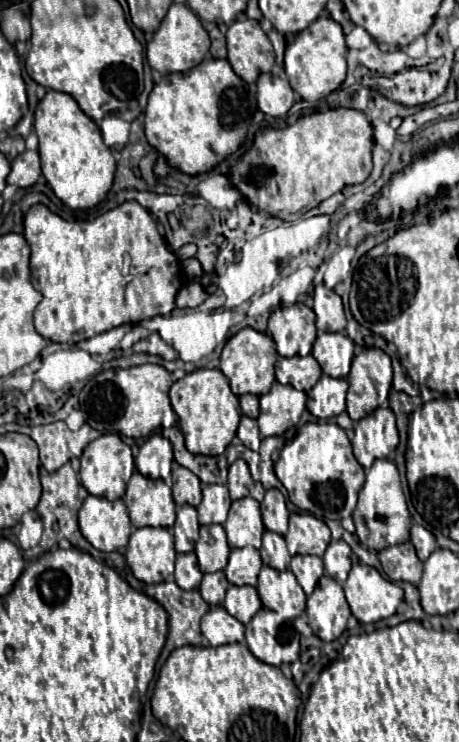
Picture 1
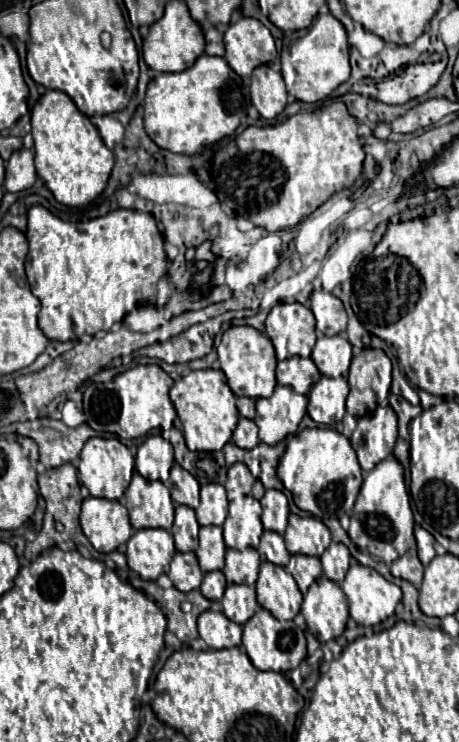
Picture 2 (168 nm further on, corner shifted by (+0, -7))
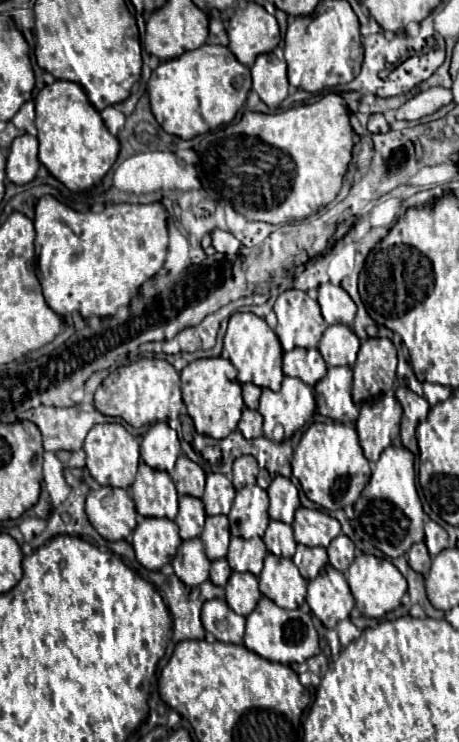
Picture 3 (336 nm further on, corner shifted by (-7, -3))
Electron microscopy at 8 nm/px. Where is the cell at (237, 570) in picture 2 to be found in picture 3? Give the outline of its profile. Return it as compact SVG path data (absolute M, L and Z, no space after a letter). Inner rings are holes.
M231 537L229 551L227 551L227 561L233 571L241 573L253 573L259 575L263 569L263 559L267 555L267 547L261 537Z

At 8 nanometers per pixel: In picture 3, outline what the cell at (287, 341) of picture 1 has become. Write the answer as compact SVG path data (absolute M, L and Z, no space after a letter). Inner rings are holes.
M299 289L283 291L277 297L275 315L279 321L275 333L283 345L283 351L291 351L295 347L313 349L327 329L319 303Z

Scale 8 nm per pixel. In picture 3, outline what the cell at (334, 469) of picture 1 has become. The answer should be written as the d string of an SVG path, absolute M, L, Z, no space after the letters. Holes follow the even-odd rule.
M313 423L303 433L291 467L305 495L329 511L353 505L371 477L371 467L363 455L355 429L343 423Z

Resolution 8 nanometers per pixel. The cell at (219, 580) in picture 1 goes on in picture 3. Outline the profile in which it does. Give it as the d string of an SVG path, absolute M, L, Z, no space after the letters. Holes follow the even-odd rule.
M219 559L219 561L213 561L213 563L211 563L211 575L209 575L209 579L211 579L215 585L221 585L221 587L223 587L223 585L227 583L229 575L231 575L231 567L229 567L227 559Z

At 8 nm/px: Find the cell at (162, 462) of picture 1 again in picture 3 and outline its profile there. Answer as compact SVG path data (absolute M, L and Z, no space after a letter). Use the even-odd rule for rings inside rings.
M155 423L143 435L141 457L153 469L173 471L180 452L178 435L167 423Z

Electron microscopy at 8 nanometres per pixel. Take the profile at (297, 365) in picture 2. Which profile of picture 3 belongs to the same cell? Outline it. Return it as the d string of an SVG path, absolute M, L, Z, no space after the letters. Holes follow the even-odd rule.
M293 349L283 355L283 373L315 385L327 373L327 365L319 349Z

